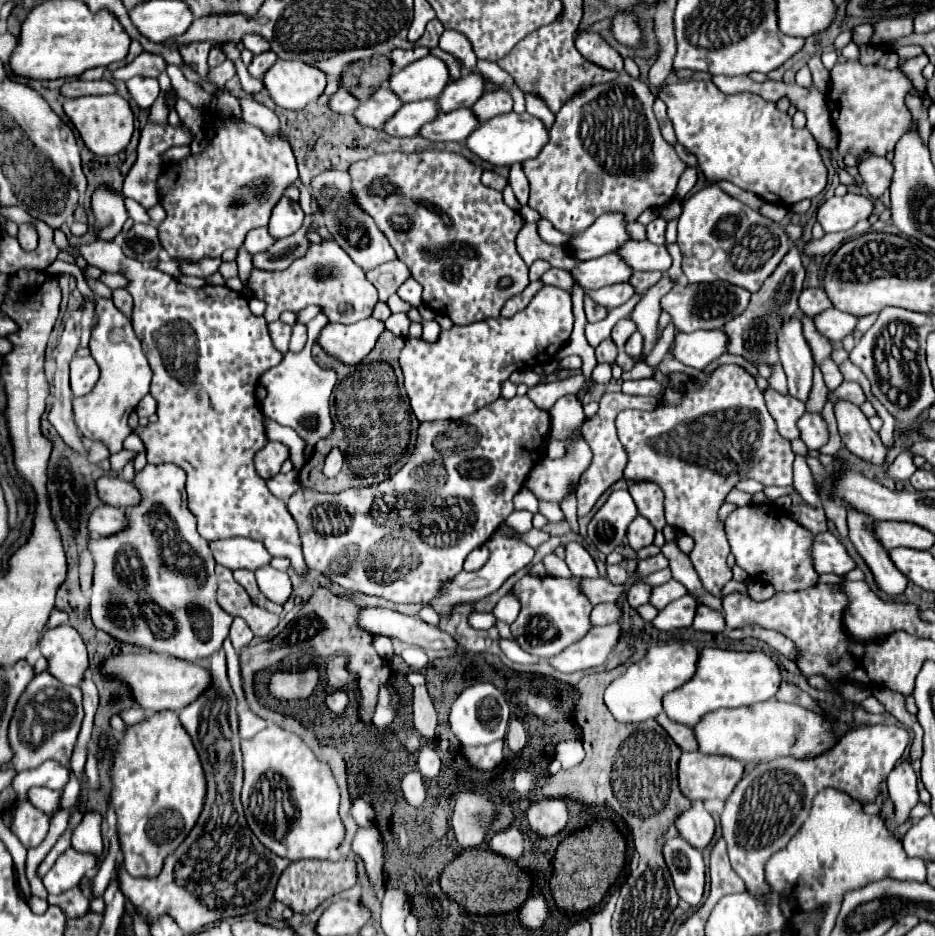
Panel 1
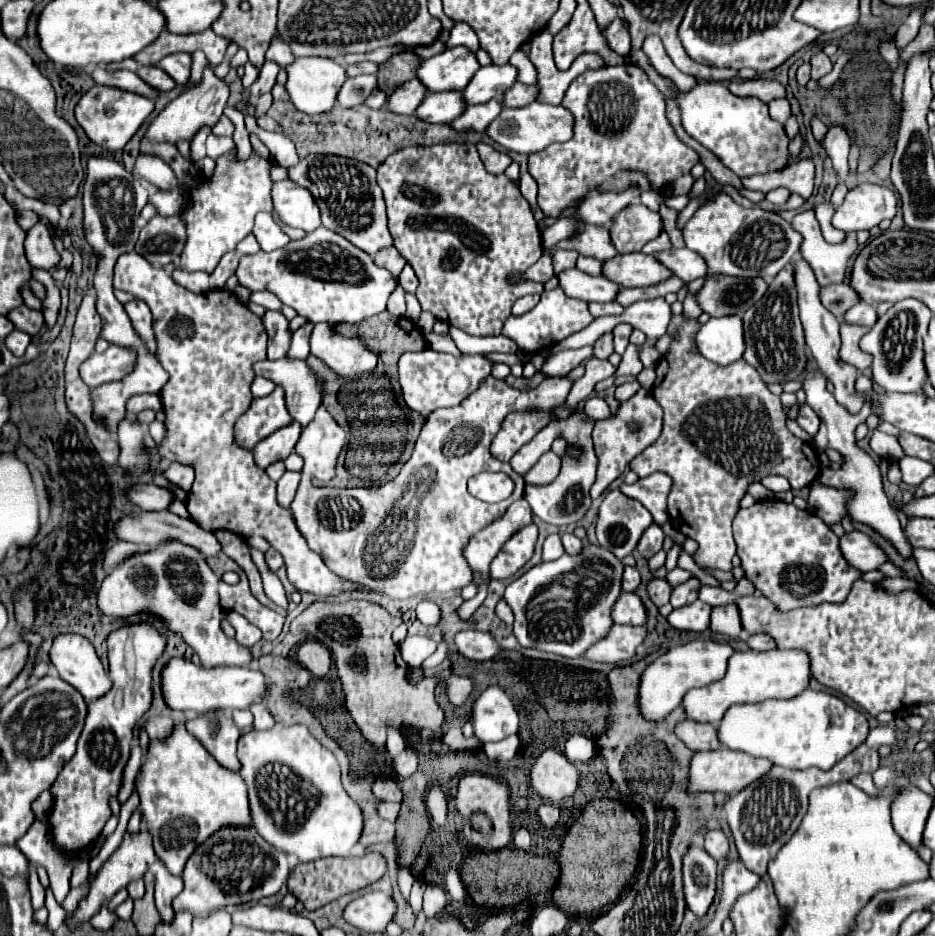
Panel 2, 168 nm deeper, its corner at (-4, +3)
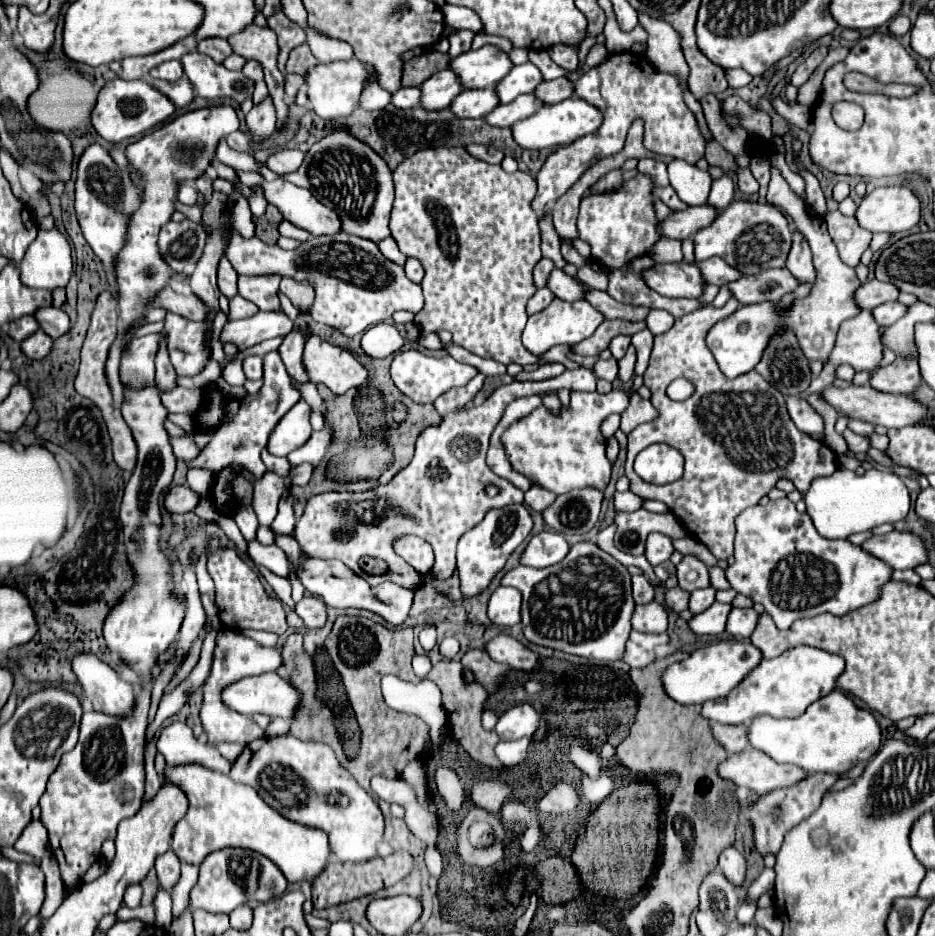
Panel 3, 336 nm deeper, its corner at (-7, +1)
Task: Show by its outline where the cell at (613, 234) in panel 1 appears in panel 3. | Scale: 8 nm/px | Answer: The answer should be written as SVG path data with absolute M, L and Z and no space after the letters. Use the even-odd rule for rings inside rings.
M695 206L695 208L683 210L683 212L673 212L663 222L659 222L659 236L677 238L677 240L691 238L697 230L711 224L711 220L717 216L717 212L719 210L715 210L711 206Z

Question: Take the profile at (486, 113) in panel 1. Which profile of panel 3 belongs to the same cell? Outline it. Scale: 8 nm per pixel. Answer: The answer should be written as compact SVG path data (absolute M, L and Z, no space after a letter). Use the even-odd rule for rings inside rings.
M557 78L539 84L539 88L535 88L533 94L537 100L543 100L543 104L557 104L573 94L573 84L567 78Z

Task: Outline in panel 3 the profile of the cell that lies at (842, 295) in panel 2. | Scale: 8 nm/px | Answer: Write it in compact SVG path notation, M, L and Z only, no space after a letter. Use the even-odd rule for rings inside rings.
M869 276L869 280L855 290L855 304L859 304L861 310L871 310L883 302L893 302L897 296L899 290L893 284L879 282Z

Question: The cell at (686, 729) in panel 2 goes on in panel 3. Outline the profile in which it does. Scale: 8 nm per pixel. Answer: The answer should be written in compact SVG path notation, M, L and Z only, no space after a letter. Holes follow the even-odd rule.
M711 724L713 736L715 740L719 740L719 744L723 744L723 748L729 754L741 752L745 748L749 748L747 742L747 728L745 726L725 726L725 724Z

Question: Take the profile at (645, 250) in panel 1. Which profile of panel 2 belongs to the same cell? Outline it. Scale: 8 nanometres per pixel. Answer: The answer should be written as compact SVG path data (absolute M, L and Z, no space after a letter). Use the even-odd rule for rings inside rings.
M674 248L668 252L660 252L656 254L656 258L660 258L660 262L664 262L664 266L668 266L684 282L692 282L696 278L708 276L708 264L704 262L704 258L700 258L700 254L688 248L682 250Z

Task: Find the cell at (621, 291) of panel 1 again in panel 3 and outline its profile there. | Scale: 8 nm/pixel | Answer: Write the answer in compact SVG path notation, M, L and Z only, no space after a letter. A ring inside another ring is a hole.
M553 268L553 272L549 274L549 280L547 280L547 288L561 300L565 302L575 302L575 300L583 300L585 294L587 294L587 284L581 282L579 278L575 276L569 276L567 272L559 270L559 268Z

